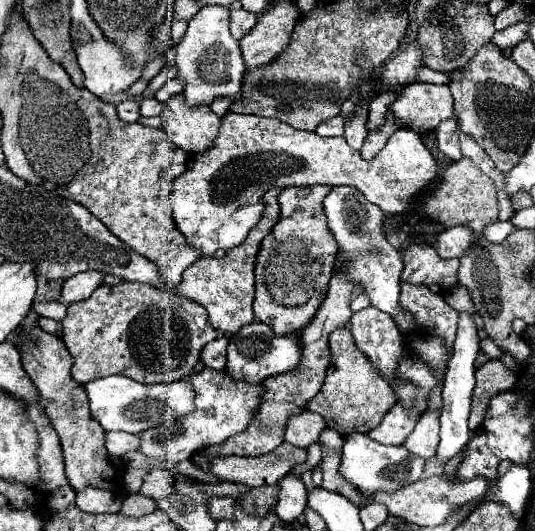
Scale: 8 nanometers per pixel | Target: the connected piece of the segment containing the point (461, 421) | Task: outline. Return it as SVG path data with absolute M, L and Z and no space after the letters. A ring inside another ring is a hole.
M461 311L459 313L459 327L457 327L457 337L453 343L453 357L449 361L449 369L445 375L443 383L443 411L441 411L441 441L437 447L437 463L445 465L449 459L459 455L467 441L471 439L471 431L467 427L469 419L469 409L471 409L471 393L475 387L475 359L479 353L479 335L477 335L477 323L471 313Z

